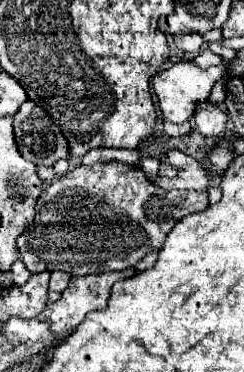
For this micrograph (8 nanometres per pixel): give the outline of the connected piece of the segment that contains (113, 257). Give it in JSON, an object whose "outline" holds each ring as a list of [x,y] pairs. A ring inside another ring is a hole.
{"outline":[[[117,160],[77,166],[41,192],[35,220],[17,238],[17,248],[29,272],[63,270],[85,276],[125,270],[149,252],[161,250],[167,234],[181,218],[207,206],[205,190],[163,190],[151,184],[139,166]]]}

